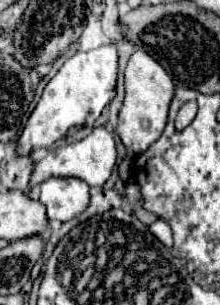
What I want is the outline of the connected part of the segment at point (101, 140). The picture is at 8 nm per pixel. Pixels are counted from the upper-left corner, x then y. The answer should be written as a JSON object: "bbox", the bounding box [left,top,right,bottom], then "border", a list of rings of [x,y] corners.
{"bbox":[31,127,117,185],"border":[[[95,127],[93,133],[89,133],[85,139],[71,143],[71,145],[59,145],[51,149],[37,165],[31,177],[31,185],[37,185],[49,177],[77,177],[83,179],[87,185],[105,185],[105,181],[111,177],[115,167],[117,151],[115,151],[115,139],[113,133],[105,127]]]}

